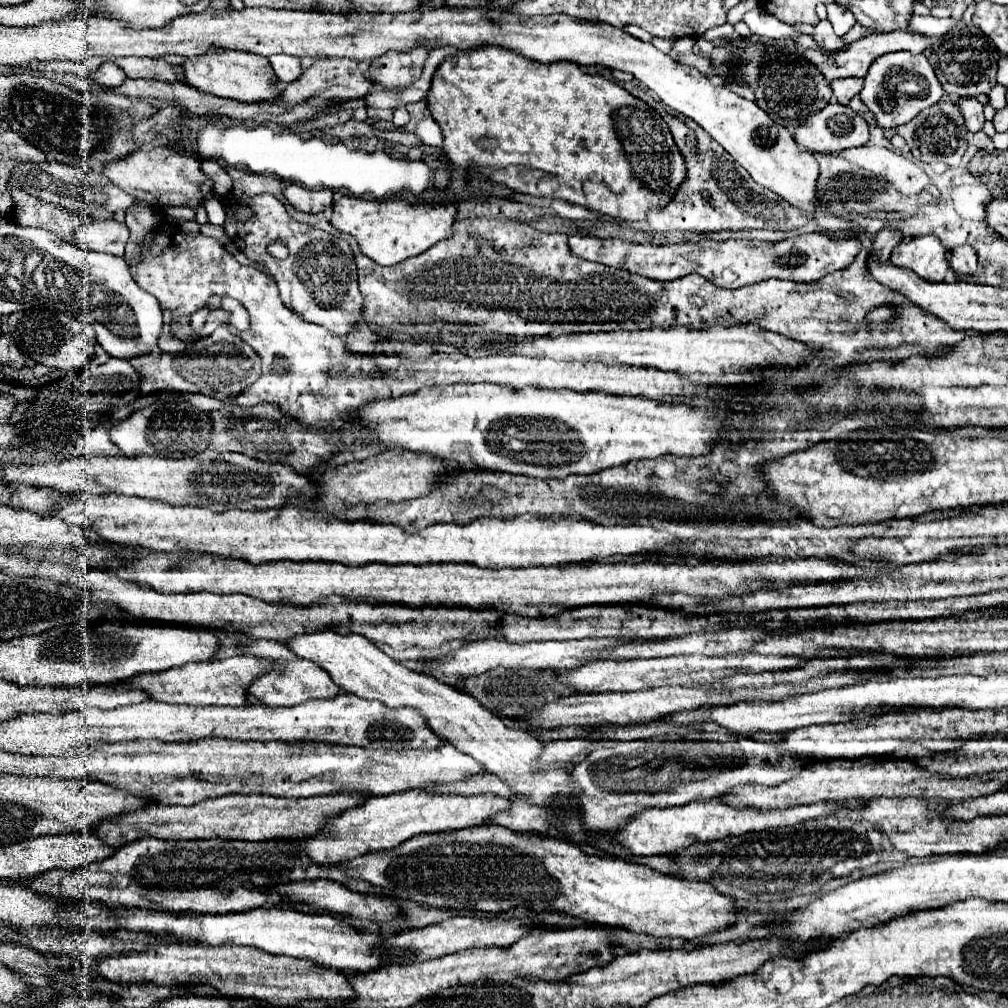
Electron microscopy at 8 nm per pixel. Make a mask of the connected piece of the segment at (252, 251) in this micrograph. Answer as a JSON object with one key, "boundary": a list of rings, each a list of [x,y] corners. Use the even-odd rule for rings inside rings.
{"boundary":[[[273,194],[241,198],[241,204],[237,208],[249,208],[253,210],[253,214],[247,220],[239,220],[235,218],[233,210],[227,210],[223,228],[249,260],[263,264],[269,270],[279,286],[283,304],[307,322],[321,324],[333,334],[351,332],[351,328],[361,322],[363,296],[357,288],[357,266],[347,240],[297,222],[285,212],[283,202]],[[273,242],[285,244],[289,248],[289,258],[273,258],[267,252],[269,244]]]}

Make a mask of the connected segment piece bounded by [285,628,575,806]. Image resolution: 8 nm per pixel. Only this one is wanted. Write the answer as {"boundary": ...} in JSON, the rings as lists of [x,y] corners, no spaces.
{"boundary":[[[317,630],[297,634],[285,642],[299,658],[311,660],[321,666],[331,680],[339,686],[339,692],[349,692],[365,700],[379,700],[387,708],[411,706],[421,712],[431,732],[435,732],[445,744],[457,746],[463,754],[473,756],[487,770],[501,776],[513,786],[517,794],[525,794],[531,804],[545,806],[551,796],[563,798],[575,792],[569,780],[569,766],[561,762],[541,764],[541,742],[521,728],[507,726],[499,716],[489,714],[473,696],[443,684],[441,680],[413,672],[399,662],[391,660],[371,640],[361,634],[337,634],[337,630]]]}

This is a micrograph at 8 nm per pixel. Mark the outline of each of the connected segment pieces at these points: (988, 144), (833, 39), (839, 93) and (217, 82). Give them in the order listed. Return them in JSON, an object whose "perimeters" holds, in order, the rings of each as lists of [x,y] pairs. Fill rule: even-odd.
{"perimeters":[[[[979,130],[979,132],[975,132],[973,136],[971,136],[971,144],[975,144],[977,148],[981,148],[981,150],[987,150],[987,152],[991,152],[995,146],[993,146],[993,140],[983,132],[983,130]]],[[[821,20],[813,32],[813,38],[819,42],[821,50],[841,50],[845,48],[845,44],[841,42],[841,38],[833,32],[831,22],[829,20]]],[[[841,78],[831,82],[833,94],[839,104],[849,104],[849,100],[861,92],[863,88],[863,78]]],[[[215,50],[213,54],[199,54],[197,58],[189,58],[181,64],[183,80],[185,84],[215,94],[221,98],[231,98],[239,102],[265,102],[265,100],[277,100],[281,92],[271,84],[273,68],[269,66],[269,60],[259,54],[241,54],[237,50]]]]}

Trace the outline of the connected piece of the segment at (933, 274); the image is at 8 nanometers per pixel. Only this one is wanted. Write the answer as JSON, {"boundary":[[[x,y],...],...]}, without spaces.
{"boundary":[[[933,236],[911,238],[909,244],[899,244],[891,252],[891,262],[899,268],[909,268],[929,282],[941,282],[947,276],[949,262],[941,242]]]}

